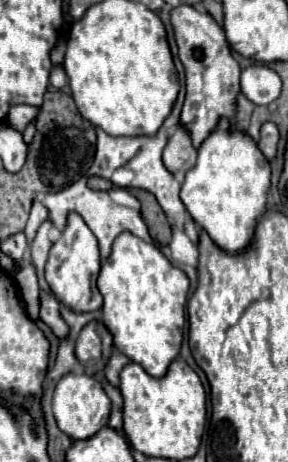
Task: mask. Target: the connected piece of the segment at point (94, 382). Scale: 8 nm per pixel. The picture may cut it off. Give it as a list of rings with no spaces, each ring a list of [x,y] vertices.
[[[68,373],[56,385],[56,391],[54,391],[54,397],[52,397],[52,411],[54,411],[58,427],[70,439],[88,439],[88,437],[96,435],[102,427],[108,425],[110,399],[104,393],[104,389],[102,389],[98,379],[88,377],[88,375]]]

